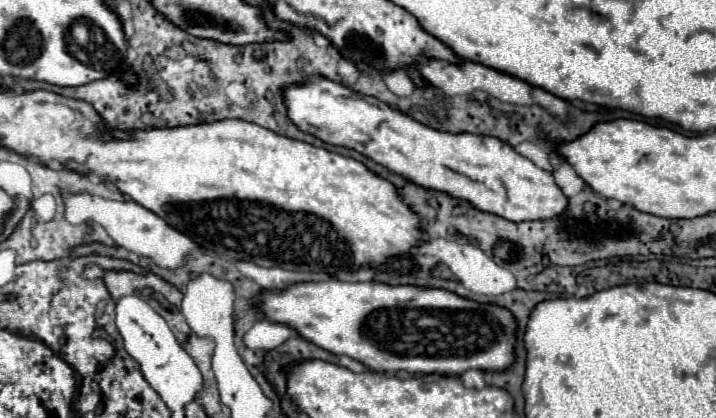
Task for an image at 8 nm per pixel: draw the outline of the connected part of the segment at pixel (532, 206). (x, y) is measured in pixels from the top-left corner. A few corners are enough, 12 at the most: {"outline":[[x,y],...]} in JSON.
{"outline":[[329,79],[289,119],[507,221],[553,219],[553,175],[497,137],[431,129]]}

